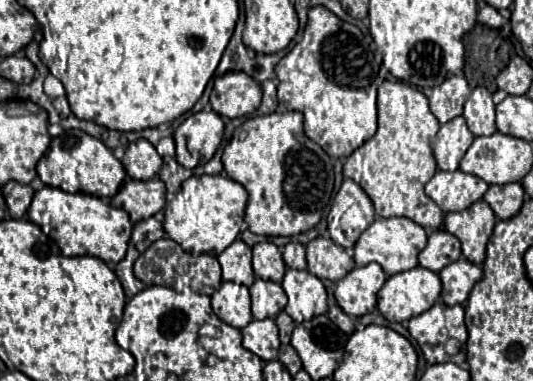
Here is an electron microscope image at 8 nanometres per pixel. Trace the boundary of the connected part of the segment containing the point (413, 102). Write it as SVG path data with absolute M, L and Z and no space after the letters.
M383 81L377 95L377 113L379 129L347 157L343 175L353 179L369 195L377 216L409 217L423 227L437 229L443 213L423 191L425 183L437 171L431 139L439 131L439 121L431 113L427 97L409 83Z

